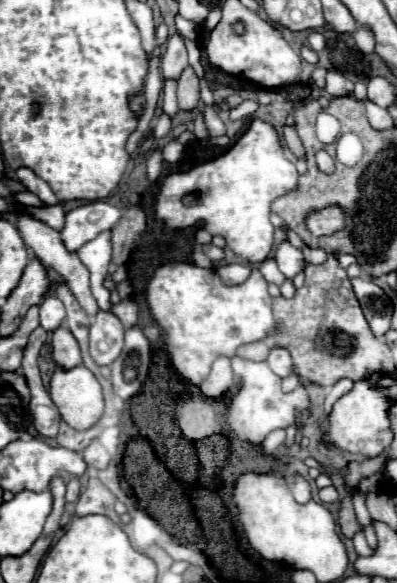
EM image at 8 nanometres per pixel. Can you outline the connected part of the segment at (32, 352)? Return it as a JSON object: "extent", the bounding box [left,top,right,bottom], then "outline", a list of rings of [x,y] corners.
{"extent":[20,327,60,437],"outline":[[[42,327],[32,331],[32,335],[28,339],[28,345],[24,347],[24,357],[22,357],[20,371],[24,373],[24,377],[28,381],[28,387],[30,387],[30,393],[32,393],[29,409],[36,431],[42,437],[56,437],[58,423],[60,423],[58,407],[54,407],[48,391],[44,389],[42,379],[40,379],[40,371],[38,371],[38,363],[36,363],[40,347],[44,345],[46,337],[48,337],[48,333]]]}

